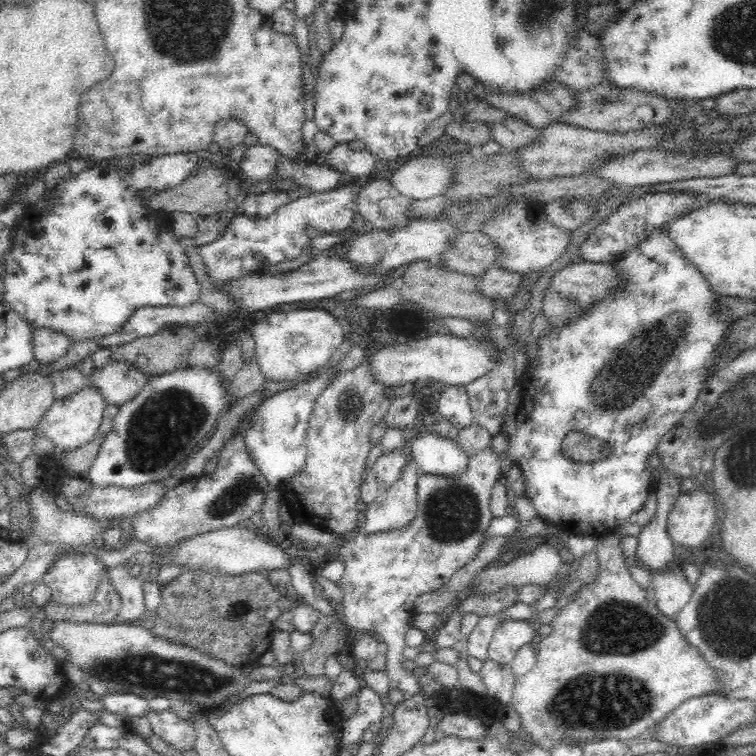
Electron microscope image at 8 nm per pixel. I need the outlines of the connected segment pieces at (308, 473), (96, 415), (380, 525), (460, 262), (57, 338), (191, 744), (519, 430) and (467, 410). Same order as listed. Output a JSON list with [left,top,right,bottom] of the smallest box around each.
[[283,361,385,536],[37,383,106,451],[363,451,422,534],[439,232,501,277],[33,328,70,364],[146,710,197,752],[501,230,730,538],[437,386,473,428]]

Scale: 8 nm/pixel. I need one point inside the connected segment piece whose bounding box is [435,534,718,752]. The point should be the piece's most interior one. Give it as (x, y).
(614, 667)

